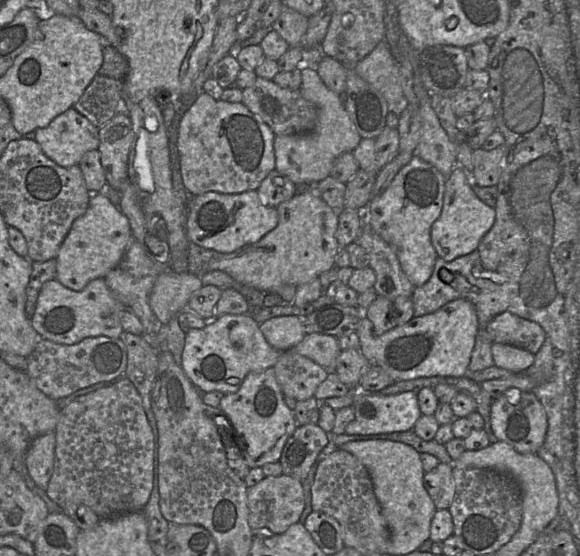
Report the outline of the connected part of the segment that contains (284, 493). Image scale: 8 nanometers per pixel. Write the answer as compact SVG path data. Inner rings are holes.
M288 475L265 476L255 486L248 488L248 523L256 533L282 534L290 525L299 522L305 508L302 480Z

